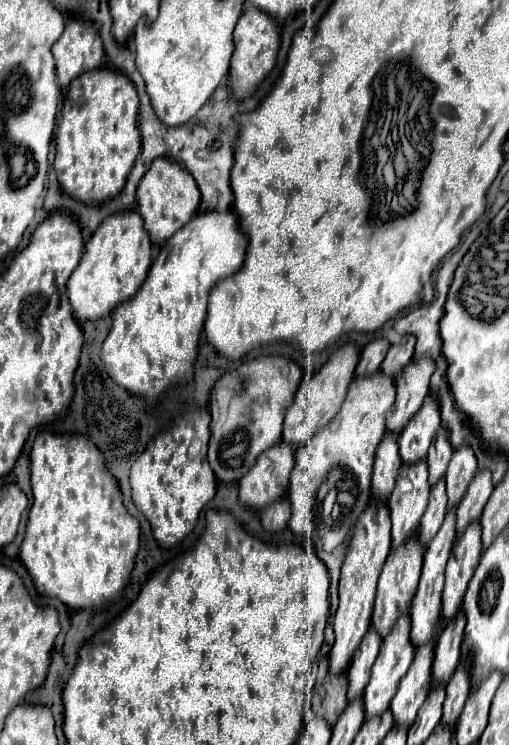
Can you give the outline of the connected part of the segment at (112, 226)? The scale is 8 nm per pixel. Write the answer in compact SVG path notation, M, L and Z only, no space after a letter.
M117 212L107 216L85 246L85 254L67 282L71 294L71 308L79 322L99 320L111 314L125 298L131 298L145 282L151 266L151 242L137 212Z

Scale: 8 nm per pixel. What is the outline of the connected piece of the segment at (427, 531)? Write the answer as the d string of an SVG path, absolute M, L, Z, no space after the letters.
M439 480L433 488L431 488L431 496L429 496L429 506L421 518L421 526L419 526L419 542L421 546L427 546L427 542L433 538L433 534L437 534L437 530L441 528L441 522L445 520L447 514L447 494L445 494L445 480Z

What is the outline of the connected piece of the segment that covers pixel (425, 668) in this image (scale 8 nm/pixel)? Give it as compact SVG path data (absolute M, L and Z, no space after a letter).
M429 642L429 644L423 644L417 648L413 664L407 670L405 678L401 680L399 690L391 702L395 726L399 726L399 728L409 728L415 722L417 712L431 690L433 648L435 648L435 642Z

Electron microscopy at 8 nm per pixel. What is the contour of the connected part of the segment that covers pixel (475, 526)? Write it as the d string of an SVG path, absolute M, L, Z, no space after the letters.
M471 522L465 534L453 546L453 554L447 564L445 588L443 588L443 618L449 620L461 608L467 584L473 576L473 570L479 562L481 548L481 526L479 522Z

